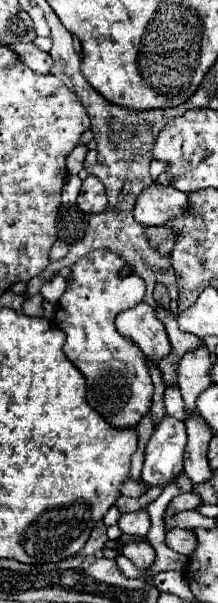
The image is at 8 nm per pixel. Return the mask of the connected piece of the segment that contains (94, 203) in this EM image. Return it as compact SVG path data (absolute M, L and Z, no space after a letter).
M88 175L82 183L82 191L78 195L78 207L86 213L98 213L106 209L106 193L104 185L96 175Z

